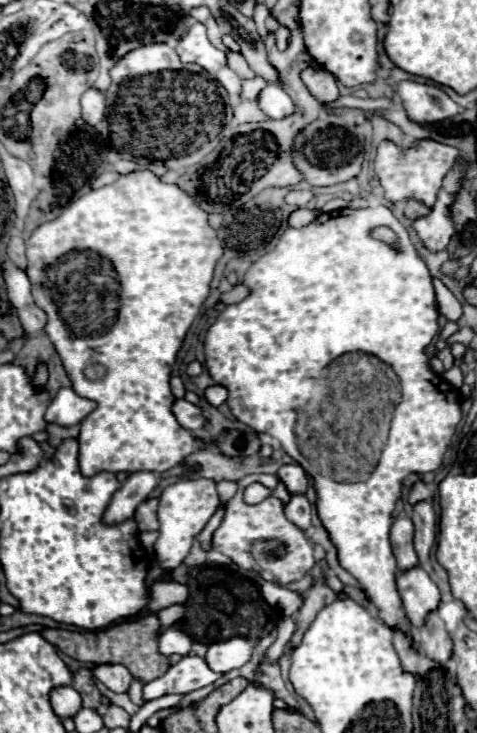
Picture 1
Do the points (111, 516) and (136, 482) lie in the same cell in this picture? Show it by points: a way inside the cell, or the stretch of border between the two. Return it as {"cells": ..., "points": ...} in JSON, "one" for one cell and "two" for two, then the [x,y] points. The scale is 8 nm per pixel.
{"cells":"one","points":[[115,504]]}

